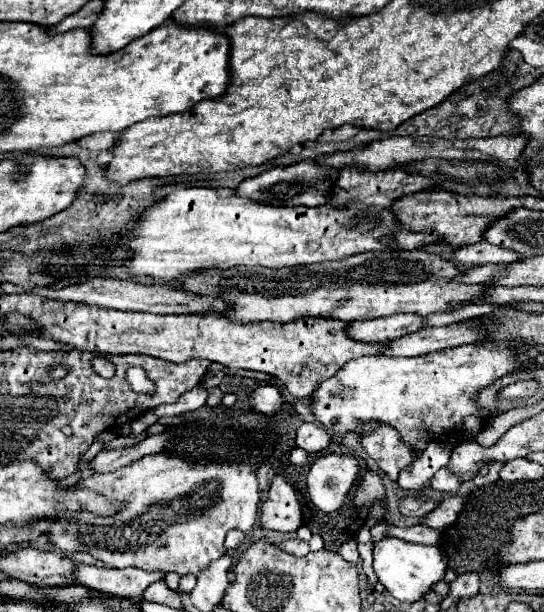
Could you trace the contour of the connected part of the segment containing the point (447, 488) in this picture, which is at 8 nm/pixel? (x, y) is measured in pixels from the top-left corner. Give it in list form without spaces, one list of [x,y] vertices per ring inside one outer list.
[[[441,468],[429,482],[429,486],[433,490],[439,490],[439,492],[457,492],[457,488],[461,486],[461,480],[449,470],[449,468]]]

